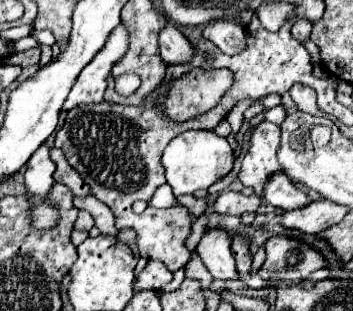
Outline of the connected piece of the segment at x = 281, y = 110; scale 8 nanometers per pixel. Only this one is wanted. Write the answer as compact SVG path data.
M278 105L278 107L272 107L272 109L268 109L266 111L266 115L264 115L268 121L272 121L272 123L276 123L276 125L280 125L284 119L286 119L286 107L284 105Z

